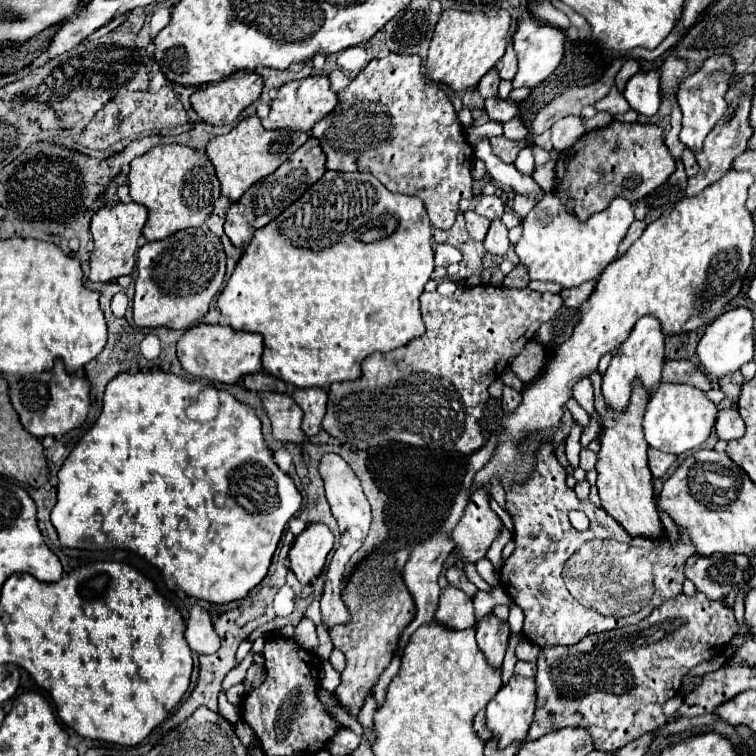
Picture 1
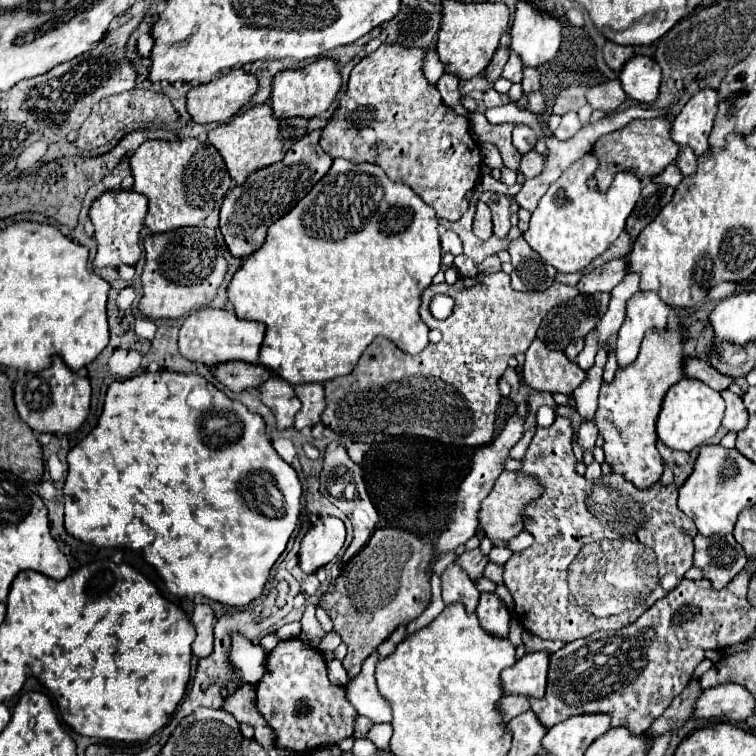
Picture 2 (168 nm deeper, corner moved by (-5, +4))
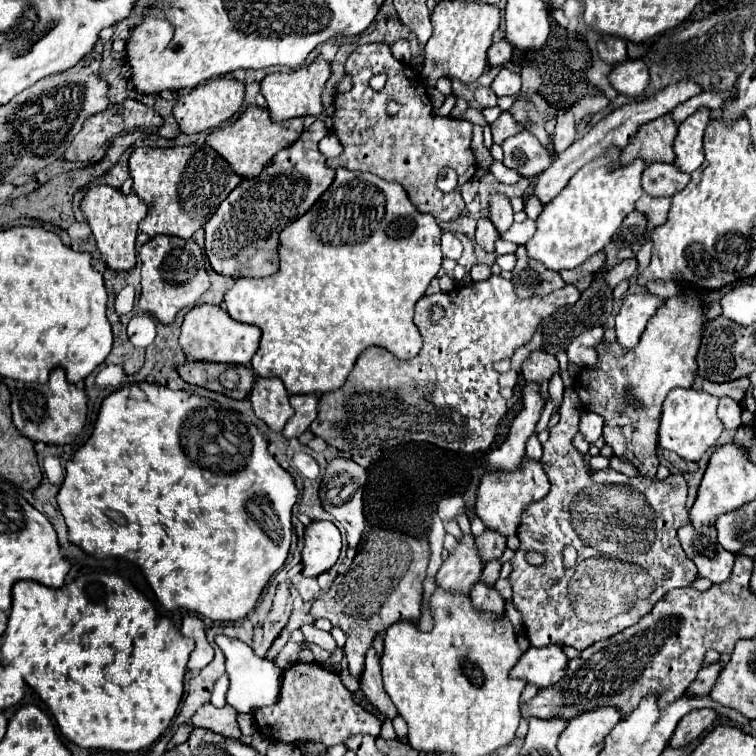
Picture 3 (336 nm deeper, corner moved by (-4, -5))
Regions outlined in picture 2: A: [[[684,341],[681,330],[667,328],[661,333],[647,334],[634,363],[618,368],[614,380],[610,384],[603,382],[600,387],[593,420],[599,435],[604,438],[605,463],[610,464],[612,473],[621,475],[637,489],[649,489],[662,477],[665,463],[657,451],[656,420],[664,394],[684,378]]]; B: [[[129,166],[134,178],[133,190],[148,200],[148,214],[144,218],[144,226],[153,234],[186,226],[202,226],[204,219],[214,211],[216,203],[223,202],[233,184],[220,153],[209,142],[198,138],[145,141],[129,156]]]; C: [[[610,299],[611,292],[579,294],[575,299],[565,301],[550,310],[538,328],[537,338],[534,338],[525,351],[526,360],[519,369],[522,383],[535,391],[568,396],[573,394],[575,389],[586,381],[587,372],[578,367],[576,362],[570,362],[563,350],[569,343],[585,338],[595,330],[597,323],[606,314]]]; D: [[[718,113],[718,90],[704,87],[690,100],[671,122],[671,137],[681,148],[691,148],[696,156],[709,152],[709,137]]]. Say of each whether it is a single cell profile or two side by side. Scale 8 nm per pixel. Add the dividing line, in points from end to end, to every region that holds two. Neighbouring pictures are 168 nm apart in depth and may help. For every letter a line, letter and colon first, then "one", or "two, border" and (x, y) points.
A: one
B: one
C: two, border (537, 338), (541, 339), (549, 347), (562, 350)
D: one

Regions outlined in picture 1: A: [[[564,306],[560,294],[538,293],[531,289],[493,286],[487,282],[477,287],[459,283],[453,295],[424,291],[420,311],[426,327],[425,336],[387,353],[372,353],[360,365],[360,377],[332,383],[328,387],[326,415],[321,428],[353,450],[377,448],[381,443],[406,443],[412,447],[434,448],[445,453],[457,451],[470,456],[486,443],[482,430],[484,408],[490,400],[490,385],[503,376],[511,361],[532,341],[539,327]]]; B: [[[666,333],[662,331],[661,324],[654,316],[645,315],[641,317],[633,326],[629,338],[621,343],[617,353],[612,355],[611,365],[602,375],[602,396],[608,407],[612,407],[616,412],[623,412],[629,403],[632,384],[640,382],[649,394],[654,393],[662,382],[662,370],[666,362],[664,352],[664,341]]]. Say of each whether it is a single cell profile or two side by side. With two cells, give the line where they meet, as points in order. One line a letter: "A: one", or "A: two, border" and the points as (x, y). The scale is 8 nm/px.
A: one
B: one

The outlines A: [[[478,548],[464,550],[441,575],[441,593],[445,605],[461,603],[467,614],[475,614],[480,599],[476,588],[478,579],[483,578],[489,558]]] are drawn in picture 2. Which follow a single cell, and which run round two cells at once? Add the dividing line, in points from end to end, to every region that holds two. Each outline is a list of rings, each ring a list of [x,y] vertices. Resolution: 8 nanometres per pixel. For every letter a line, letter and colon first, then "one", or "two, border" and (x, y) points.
A: two, border (454, 562), (465, 573), (475, 584)

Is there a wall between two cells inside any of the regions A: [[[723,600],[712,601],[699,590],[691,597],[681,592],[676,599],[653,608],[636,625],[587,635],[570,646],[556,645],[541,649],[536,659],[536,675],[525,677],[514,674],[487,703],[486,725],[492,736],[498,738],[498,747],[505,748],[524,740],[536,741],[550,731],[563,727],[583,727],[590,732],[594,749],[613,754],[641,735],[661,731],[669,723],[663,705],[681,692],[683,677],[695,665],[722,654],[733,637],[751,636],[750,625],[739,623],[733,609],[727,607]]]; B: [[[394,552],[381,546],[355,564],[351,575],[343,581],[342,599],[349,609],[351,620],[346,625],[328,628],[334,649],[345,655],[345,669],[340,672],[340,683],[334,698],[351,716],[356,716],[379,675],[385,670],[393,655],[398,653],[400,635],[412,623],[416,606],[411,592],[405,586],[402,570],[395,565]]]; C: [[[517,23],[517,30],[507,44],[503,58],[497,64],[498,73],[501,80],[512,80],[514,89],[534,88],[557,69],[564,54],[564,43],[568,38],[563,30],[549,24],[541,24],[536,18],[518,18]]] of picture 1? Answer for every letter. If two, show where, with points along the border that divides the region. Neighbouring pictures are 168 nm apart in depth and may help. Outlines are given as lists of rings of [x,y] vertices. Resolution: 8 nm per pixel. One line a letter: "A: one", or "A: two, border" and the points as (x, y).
A: two, border (534, 676), (536, 685), (535, 709), (525, 737), (526, 739)
B: one
C: two, border (510, 41), (517, 61), (517, 70), (512, 79)

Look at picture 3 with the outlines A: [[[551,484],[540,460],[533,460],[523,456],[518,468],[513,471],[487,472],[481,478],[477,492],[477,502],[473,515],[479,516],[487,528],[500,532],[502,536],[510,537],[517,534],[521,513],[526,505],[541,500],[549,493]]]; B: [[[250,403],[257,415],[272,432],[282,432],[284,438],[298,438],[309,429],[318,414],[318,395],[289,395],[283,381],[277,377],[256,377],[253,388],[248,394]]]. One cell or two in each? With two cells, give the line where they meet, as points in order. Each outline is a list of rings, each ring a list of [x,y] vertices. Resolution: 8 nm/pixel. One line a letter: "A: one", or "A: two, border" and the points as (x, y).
A: one
B: two, border (290, 395), (289, 402), (293, 413), (284, 424), (282, 431)

